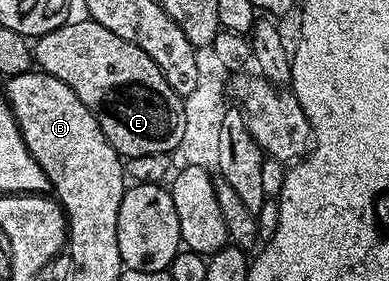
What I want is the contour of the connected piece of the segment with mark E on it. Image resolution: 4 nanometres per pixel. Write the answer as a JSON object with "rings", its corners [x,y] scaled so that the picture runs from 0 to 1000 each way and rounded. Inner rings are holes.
{"rings":[[[231,64],[177,75],[100,128],[87,153],[87,224],[118,267],[149,274],[231,388],[272,502],[321,569],[375,544],[432,552],[468,491],[478,402],[473,356],[416,274],[406,231],[355,160],[262,103]]]}

